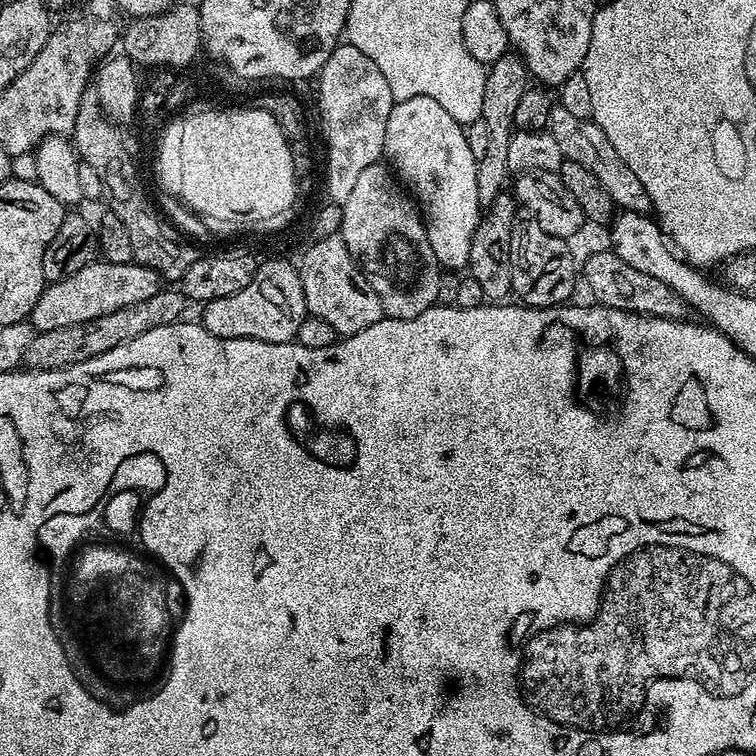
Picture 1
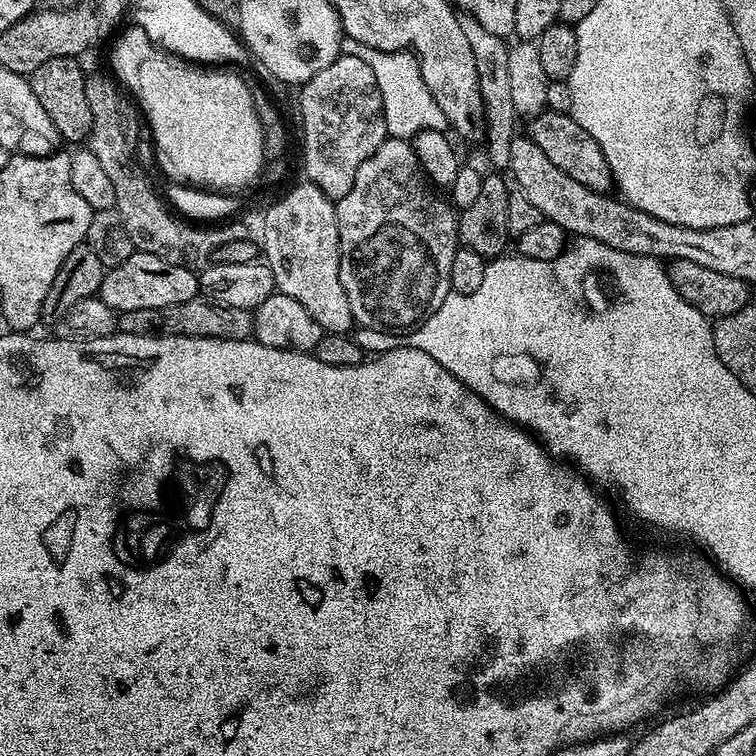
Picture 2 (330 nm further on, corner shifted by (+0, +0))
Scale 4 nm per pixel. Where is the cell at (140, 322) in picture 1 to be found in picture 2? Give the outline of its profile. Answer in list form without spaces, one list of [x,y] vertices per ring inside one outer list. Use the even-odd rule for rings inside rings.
[[[197,298],[190,302],[178,302],[178,306],[162,306],[154,310],[130,310],[119,313],[119,331],[135,336],[147,336],[149,333],[158,336],[189,336],[190,338],[222,338],[223,340],[247,340],[253,335],[253,313],[246,308],[231,308],[221,304],[213,304],[207,298]]]

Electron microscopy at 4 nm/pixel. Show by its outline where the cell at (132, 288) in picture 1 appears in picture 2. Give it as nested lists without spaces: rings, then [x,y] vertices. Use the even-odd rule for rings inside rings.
[[[133,251],[126,262],[105,271],[98,295],[102,302],[106,302],[106,306],[118,314],[130,310],[154,310],[197,299],[201,295],[200,278],[193,269],[186,266],[174,266],[166,262],[166,258]]]

